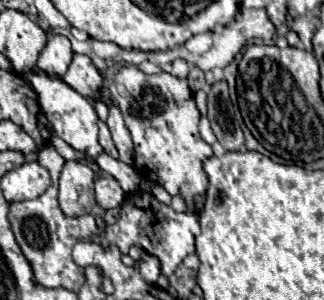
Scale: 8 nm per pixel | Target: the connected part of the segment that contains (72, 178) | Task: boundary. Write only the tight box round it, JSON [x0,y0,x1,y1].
[60,160,96,216]

